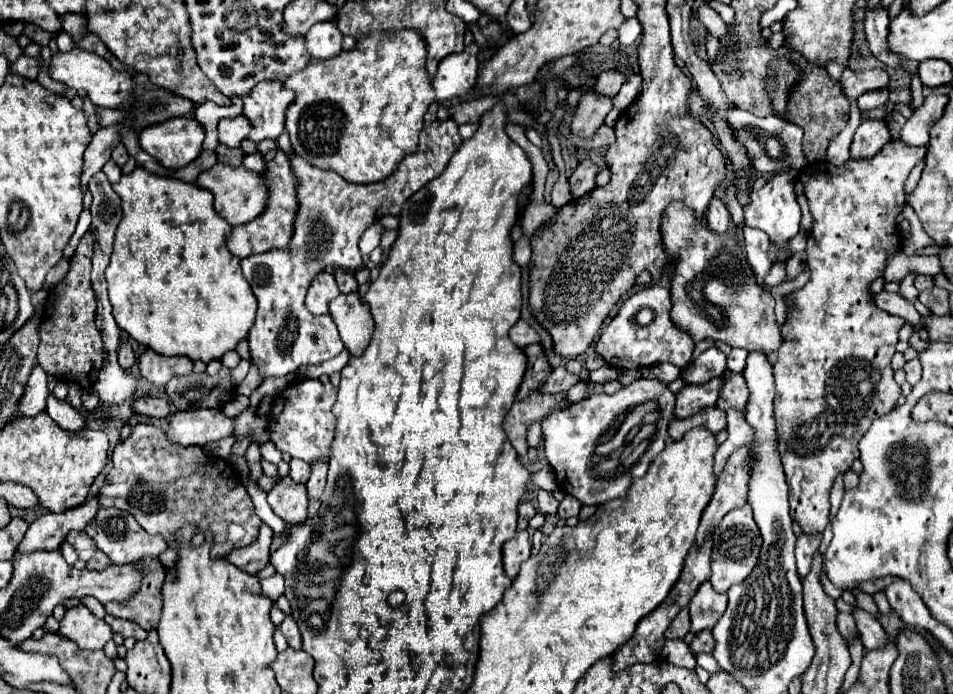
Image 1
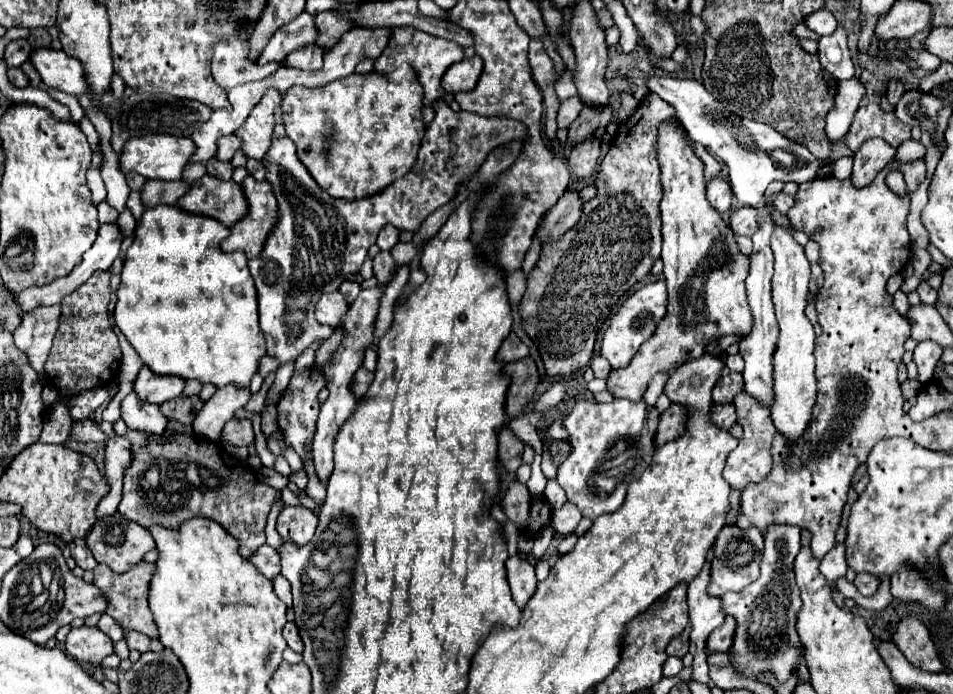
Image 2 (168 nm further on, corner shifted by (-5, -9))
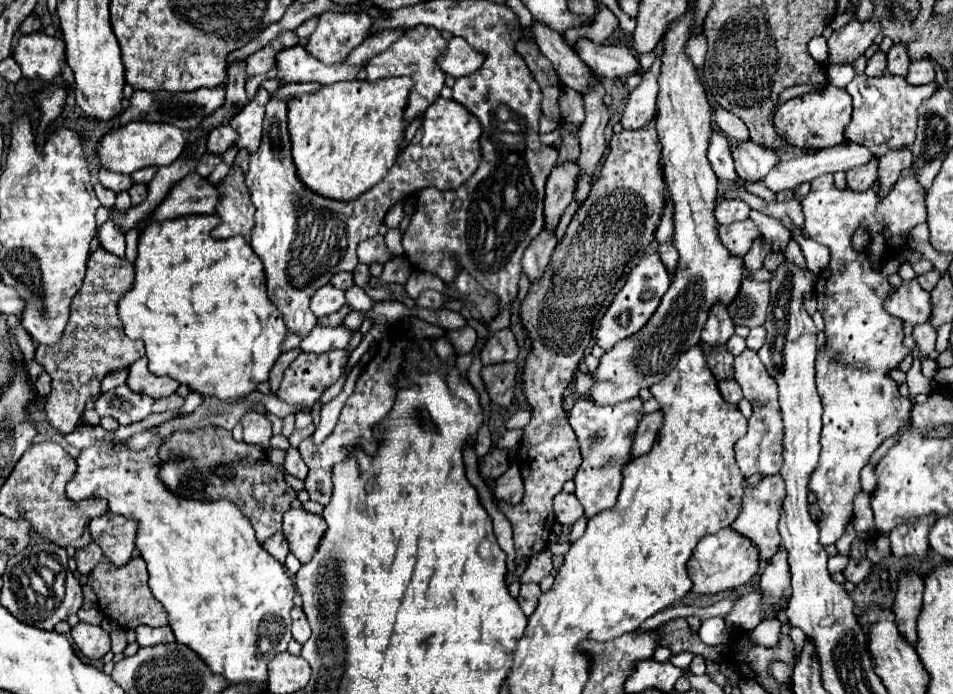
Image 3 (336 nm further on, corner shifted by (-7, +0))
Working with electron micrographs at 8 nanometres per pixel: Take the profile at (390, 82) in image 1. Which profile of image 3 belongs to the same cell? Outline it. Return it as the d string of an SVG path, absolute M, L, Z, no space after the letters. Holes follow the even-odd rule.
M389 77L381 81L341 81L321 87L317 93L299 95L287 103L289 107L289 137L291 155L299 179L309 185L313 193L331 197L335 201L353 201L367 189L377 185L389 167L397 161L399 145L403 143L407 125L403 123L403 111L411 91L409 77Z

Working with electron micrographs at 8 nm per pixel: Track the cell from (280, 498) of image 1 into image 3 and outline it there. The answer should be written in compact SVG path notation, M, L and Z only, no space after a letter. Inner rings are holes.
M289 509L283 517L283 531L289 541L289 551L301 563L307 563L315 555L315 549L327 531L327 523L303 509Z

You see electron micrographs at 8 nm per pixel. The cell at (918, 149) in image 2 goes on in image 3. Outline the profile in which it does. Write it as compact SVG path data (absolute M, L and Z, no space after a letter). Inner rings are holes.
M899 149L899 151L887 151L883 157L879 157L879 199L883 199L895 185L895 179L899 179L901 171L911 165L911 151Z

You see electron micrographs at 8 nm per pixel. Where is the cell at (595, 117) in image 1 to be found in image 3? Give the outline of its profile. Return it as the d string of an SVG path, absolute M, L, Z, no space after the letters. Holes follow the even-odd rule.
M577 163L559 165L557 169L551 171L547 179L547 189L545 189L545 229L547 233L555 231L561 215L573 201L577 179L579 179Z

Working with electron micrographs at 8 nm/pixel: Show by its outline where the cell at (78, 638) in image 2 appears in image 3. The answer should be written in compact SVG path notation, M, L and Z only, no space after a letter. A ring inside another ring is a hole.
M79 623L77 627L73 627L71 637L79 647L79 651L89 659L101 659L111 649L109 633L97 625Z

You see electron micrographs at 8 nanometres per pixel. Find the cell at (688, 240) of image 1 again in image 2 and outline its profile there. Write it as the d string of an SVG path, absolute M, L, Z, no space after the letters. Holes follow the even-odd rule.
M665 122L659 128L659 162L661 162L661 216L663 216L663 274L667 280L669 304L657 332L645 342L629 366L613 370L607 390L615 398L641 400L649 380L657 372L671 372L679 364L699 358L705 346L721 336L747 336L753 316L745 296L745 278L749 274L749 258L741 254L733 230L709 206L705 198L703 162L685 142L681 128Z

